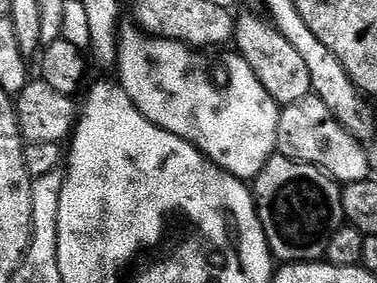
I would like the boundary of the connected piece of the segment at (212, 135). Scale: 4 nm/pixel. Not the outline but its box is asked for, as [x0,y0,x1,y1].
[120,37,280,181]

